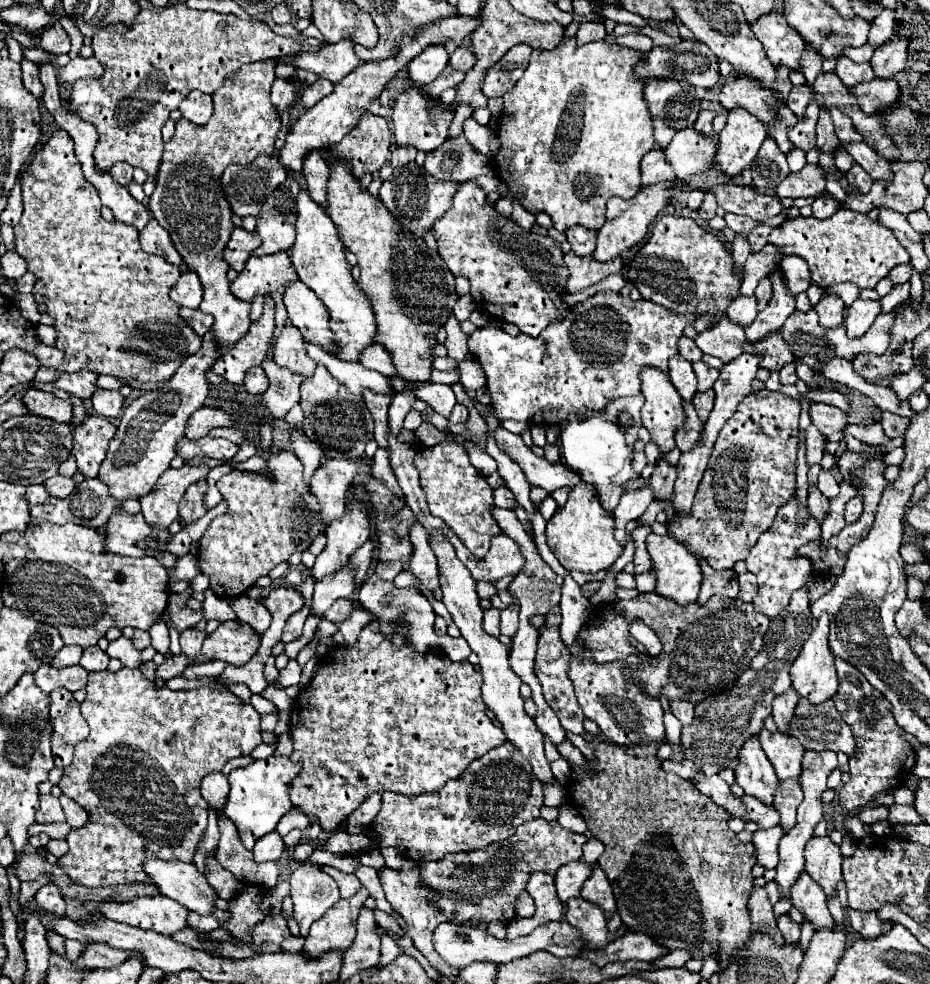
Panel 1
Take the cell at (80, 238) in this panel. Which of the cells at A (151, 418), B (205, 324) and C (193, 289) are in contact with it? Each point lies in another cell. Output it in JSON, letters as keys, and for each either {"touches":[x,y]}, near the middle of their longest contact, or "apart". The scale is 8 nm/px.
{"A":{"touches":[183,362]},"B":{"touches":[188,324]},"C":{"touches":[170,291]}}

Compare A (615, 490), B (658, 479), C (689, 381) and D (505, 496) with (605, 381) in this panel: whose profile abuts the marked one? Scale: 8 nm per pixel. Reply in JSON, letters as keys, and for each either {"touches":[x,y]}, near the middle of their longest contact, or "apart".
{"A":{"touches":[580,417]},"B":"apart","C":{"touches":[669,363]},"D":"apart"}

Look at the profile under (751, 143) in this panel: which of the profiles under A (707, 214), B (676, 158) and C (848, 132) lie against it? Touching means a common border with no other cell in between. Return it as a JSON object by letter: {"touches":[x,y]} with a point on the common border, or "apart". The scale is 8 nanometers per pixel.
{"A":"apart","B":{"touches":[716,149]},"C":"apart"}

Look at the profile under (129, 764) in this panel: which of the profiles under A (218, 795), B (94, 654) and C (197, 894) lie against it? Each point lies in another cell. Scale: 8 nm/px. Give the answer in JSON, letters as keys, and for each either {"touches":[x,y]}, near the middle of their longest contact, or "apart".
{"A":{"touches":[200,783]},"B":{"touches":[98,671]},"C":{"touches":[162,860]}}

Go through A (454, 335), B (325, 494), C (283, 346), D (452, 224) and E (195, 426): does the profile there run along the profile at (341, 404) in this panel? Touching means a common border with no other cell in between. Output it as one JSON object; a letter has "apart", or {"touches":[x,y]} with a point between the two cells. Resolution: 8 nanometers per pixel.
{"A":"apart","B":{"touches":[341,458]},"C":{"touches":[312,375]},"D":"apart","E":"apart"}

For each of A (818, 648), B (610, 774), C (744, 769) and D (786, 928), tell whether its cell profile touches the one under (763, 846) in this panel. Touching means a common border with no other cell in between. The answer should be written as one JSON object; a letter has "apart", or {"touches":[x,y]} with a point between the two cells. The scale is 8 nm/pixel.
{"A":"apart","B":{"touches":[753,852]},"C":"apart","D":"apart"}

